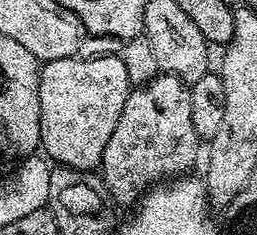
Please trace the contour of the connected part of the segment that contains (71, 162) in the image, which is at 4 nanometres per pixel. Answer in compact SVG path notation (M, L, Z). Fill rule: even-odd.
M99 54L92 58L61 58L45 63L40 70L40 146L51 163L77 170L97 171L102 165L104 148L112 140L116 120L124 112L132 84L128 80L128 68L118 54Z

